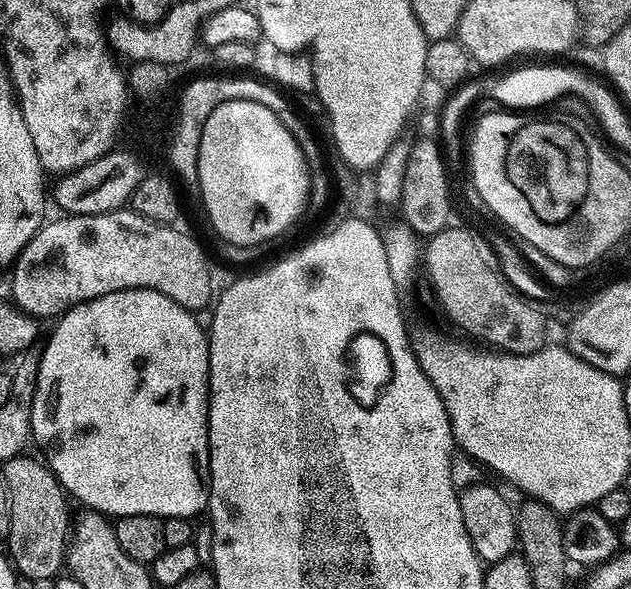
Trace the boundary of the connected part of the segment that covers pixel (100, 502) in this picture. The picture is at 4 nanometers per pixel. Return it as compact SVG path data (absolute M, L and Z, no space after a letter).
M122 289L121 291L113 291L109 295L101 295L97 299L89 299L80 305L74 305L72 309L67 310L54 322L55 330L51 333L47 345L42 346L43 354L41 355L41 363L39 364L39 374L37 375L37 391L33 399L33 411L31 412L31 435L34 444L39 444L43 448L42 456L45 458L45 464L51 470L51 474L59 480L59 484L72 498L75 497L80 501L80 506L88 509L94 509L96 513L110 515L112 518L118 519L125 515L153 515L154 517L186 517L195 519L199 512L206 510L209 505L209 482L211 479L211 468L209 467L209 459L211 458L211 448L209 447L209 435L207 434L207 398L209 396L209 347L207 346L209 337L204 329L197 327L197 319L194 312L185 307L181 307L177 303L173 303L173 299L169 299L169 295L161 295L161 291L153 291L152 289Z

